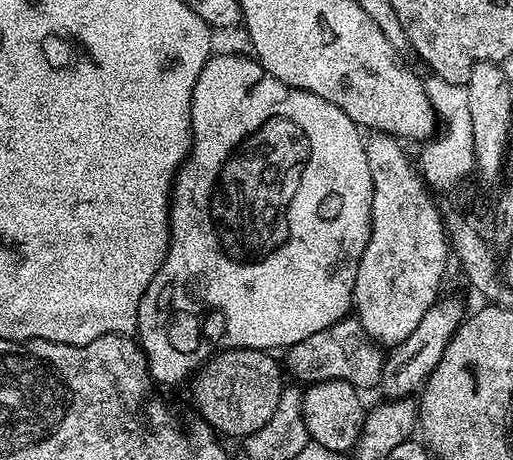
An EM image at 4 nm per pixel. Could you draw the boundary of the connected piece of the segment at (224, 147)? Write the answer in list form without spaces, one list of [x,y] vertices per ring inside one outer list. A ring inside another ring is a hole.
[[[220,53],[214,54],[207,61],[207,65],[203,65],[203,73],[199,73],[199,81],[195,81],[195,93],[193,94],[193,101],[191,103],[191,121],[193,122],[193,146],[189,148],[189,155],[185,158],[184,163],[181,165],[181,170],[177,173],[177,178],[173,180],[171,188],[171,202],[169,205],[169,252],[167,257],[163,261],[163,265],[159,269],[159,273],[155,273],[155,277],[151,281],[151,285],[147,285],[147,289],[143,293],[143,297],[139,301],[139,313],[137,314],[137,330],[135,332],[136,338],[141,344],[141,350],[145,353],[145,359],[149,362],[149,371],[153,375],[153,380],[156,384],[162,385],[166,383],[167,386],[173,387],[176,383],[181,383],[190,378],[191,372],[194,369],[200,368],[203,363],[203,359],[200,359],[197,355],[192,355],[192,351],[196,349],[197,342],[200,341],[201,335],[209,343],[214,343],[214,348],[228,349],[231,347],[246,347],[247,349],[255,349],[256,351],[272,352],[273,347],[281,347],[280,349],[288,349],[291,345],[295,345],[299,341],[303,341],[303,337],[311,337],[311,333],[319,333],[323,329],[327,329],[331,325],[335,325],[339,320],[346,318],[350,314],[353,307],[353,290],[355,289],[355,277],[357,276],[357,270],[359,269],[359,261],[363,257],[363,253],[367,249],[367,243],[369,241],[369,230],[371,229],[371,223],[373,217],[371,215],[371,205],[373,201],[373,186],[371,185],[371,169],[367,169],[367,153],[365,152],[365,139],[363,138],[362,128],[358,127],[356,123],[351,121],[351,117],[347,117],[347,113],[343,113],[343,109],[339,109],[335,105],[331,105],[331,101],[323,101],[323,97],[315,97],[315,93],[307,93],[306,91],[300,91],[294,87],[289,87],[283,81],[279,81],[275,77],[271,77],[271,73],[267,73],[263,69],[263,65],[257,62],[256,58],[245,55],[220,55]],[[279,121],[279,123],[287,123],[287,125],[293,125],[293,129],[299,129],[299,141],[303,141],[305,145],[305,151],[303,151],[303,157],[289,165],[289,169],[283,171],[283,179],[267,179],[265,175],[261,175],[261,169],[265,171],[269,167],[269,163],[261,163],[261,161],[249,161],[249,167],[245,165],[223,165],[223,161],[235,161],[235,157],[239,157],[245,147],[269,125]],[[177,311],[183,318],[189,322],[189,327],[181,327],[177,331]]]

